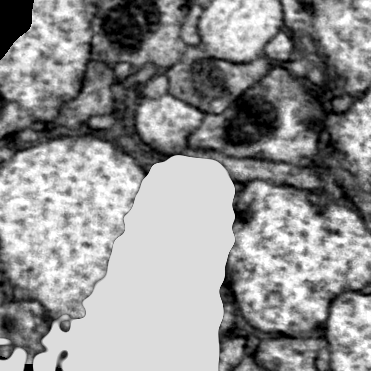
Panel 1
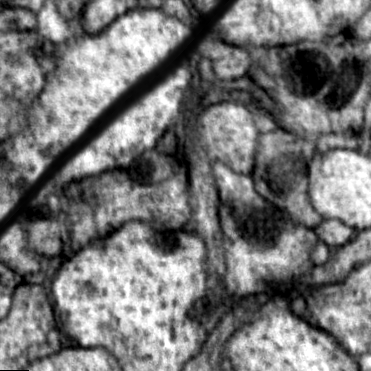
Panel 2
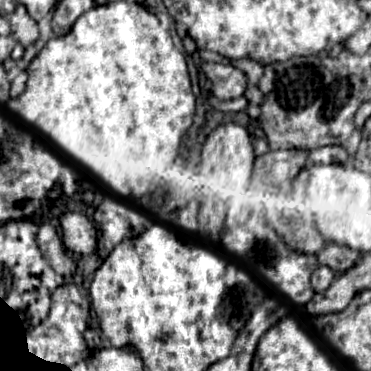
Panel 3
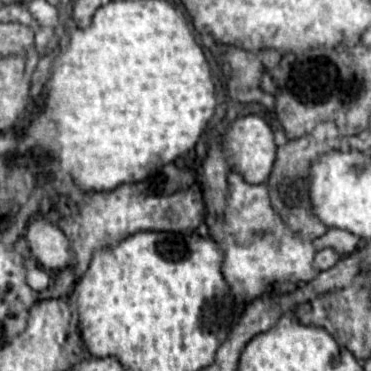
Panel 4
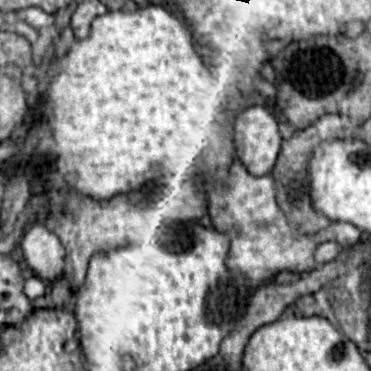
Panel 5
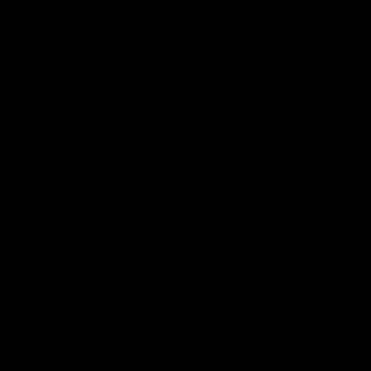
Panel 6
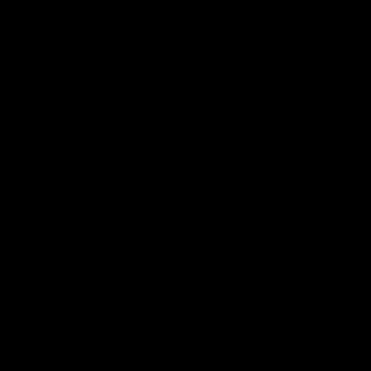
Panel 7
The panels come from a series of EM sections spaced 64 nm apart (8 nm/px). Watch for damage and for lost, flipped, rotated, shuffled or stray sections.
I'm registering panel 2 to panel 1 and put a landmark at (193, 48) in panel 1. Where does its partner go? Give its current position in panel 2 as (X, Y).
(313, 150)

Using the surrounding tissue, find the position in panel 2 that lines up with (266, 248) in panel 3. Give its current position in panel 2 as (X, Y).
(265, 221)

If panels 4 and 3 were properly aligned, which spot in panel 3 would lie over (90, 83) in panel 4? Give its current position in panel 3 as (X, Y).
(69, 96)

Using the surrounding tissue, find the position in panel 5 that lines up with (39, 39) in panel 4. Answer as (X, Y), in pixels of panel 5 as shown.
(36, 47)

